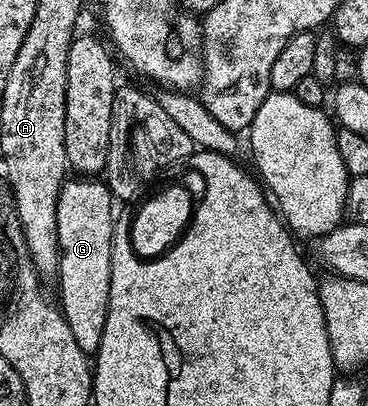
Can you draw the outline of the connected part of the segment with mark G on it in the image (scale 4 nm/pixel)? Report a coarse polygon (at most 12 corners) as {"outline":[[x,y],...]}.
{"outline":[[94,176],[56,200],[58,298],[98,353],[110,295],[115,203]]}

